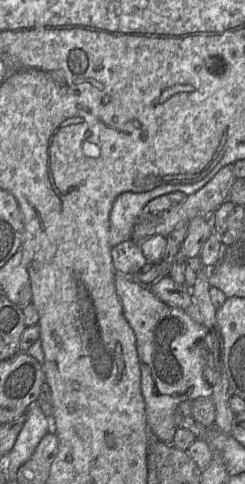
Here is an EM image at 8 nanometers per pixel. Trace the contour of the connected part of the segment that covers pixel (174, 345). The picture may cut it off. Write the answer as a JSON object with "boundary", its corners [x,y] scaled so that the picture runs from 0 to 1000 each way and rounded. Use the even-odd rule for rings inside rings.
{"boundary":[[[473,562],[469,597],[502,651],[551,690],[576,769],[571,802],[604,884],[624,905],[698,919],[727,886],[714,851],[731,835],[865,816],[865,798],[833,779],[845,752],[837,696],[849,682],[792,665],[751,640],[653,622],[608,591],[563,585],[535,570]]]}

